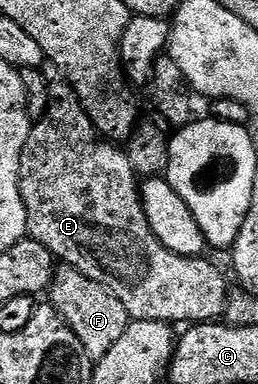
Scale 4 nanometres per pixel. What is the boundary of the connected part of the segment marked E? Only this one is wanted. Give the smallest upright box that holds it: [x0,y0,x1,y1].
[21,68,230,324]

